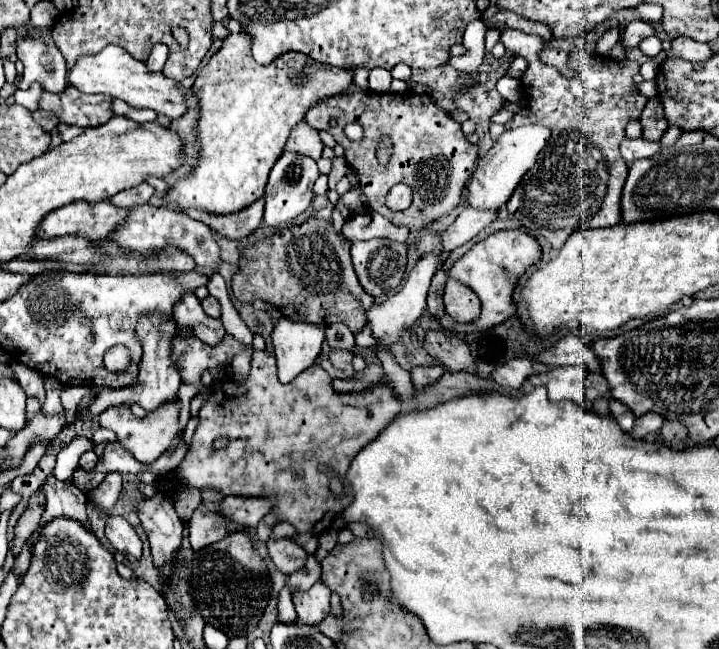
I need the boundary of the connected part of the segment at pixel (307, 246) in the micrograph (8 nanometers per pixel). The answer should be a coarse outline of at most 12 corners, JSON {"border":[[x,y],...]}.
{"border":[[317,219],[241,253],[231,289],[351,333],[375,299]]}

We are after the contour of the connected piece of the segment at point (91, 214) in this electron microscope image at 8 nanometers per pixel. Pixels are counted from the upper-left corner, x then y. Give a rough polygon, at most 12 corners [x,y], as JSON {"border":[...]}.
{"border":[[83,201],[55,209],[39,237],[103,239],[127,209],[111,201]]}

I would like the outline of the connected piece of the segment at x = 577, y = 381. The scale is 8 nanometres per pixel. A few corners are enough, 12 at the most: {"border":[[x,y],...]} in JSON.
{"border":[[585,367],[531,375],[553,402],[585,399]]}

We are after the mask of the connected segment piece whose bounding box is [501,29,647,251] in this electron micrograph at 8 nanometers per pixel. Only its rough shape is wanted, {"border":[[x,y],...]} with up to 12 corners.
{"border":[[540,37],[501,41],[551,141],[507,211],[559,251],[619,223],[619,143],[647,97],[639,63],[577,49],[563,79]]}

